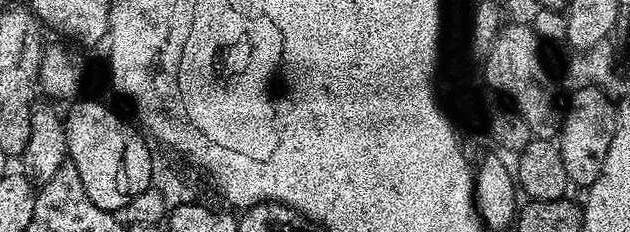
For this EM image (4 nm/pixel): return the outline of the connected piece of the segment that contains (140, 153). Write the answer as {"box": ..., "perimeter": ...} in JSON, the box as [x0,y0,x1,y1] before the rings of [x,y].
{"box":[65,100,152,213],"perimeter":[[[83,100],[80,104],[72,103],[71,110],[65,114],[67,154],[69,162],[77,166],[77,174],[81,174],[81,186],[85,186],[85,194],[93,198],[93,206],[97,206],[106,212],[122,213],[123,207],[137,194],[141,194],[147,188],[152,187],[150,172],[150,150],[143,134],[134,123],[126,124],[111,108],[106,108],[99,100]]]}

